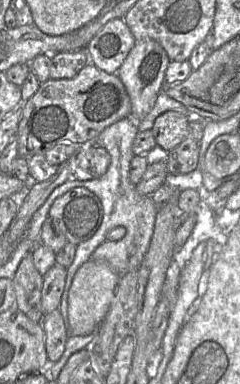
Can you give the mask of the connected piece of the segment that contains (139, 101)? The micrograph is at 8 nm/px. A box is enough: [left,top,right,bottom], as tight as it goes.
[117,40,170,123]

